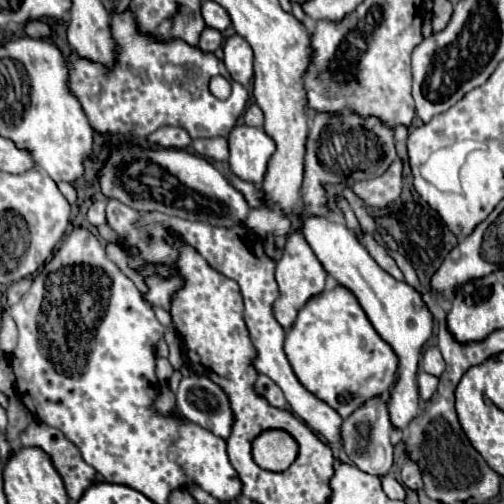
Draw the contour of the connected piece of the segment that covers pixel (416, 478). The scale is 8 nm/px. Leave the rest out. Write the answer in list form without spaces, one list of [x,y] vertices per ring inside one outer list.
[[[405,454],[405,458],[403,458],[401,478],[403,478],[403,484],[409,486],[409,488],[413,488],[413,490],[421,490],[421,488],[423,488],[423,482],[421,482],[421,470],[419,470],[417,462],[409,458],[409,454]]]

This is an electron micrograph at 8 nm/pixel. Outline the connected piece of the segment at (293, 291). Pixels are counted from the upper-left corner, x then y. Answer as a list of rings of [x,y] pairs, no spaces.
[[[301,228],[287,238],[287,244],[283,248],[283,256],[275,266],[275,276],[277,276],[277,284],[279,284],[281,294],[275,300],[273,310],[275,310],[277,322],[287,330],[287,328],[291,328],[291,324],[297,318],[297,312],[307,304],[307,300],[325,290],[325,278],[327,278],[327,272],[325,272],[323,264],[317,260],[315,252],[307,244]]]

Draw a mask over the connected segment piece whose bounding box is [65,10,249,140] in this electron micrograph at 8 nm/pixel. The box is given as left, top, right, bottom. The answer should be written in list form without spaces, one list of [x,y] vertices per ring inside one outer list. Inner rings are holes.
[[[131,10],[111,14],[111,36],[115,40],[113,68],[81,58],[77,52],[71,52],[65,62],[69,70],[69,92],[79,100],[95,132],[103,136],[131,134],[145,138],[161,126],[181,126],[191,140],[213,136],[227,138],[229,130],[243,114],[249,94],[243,84],[231,80],[223,60],[179,38],[161,42],[153,34],[143,34]],[[217,74],[225,76],[233,86],[227,100],[215,98],[207,88],[209,78]]]

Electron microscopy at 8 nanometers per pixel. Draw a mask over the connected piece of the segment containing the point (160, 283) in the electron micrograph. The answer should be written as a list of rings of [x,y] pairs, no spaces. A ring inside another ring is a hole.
[[[151,276],[151,278],[145,278],[147,286],[149,286],[149,294],[147,294],[147,300],[153,302],[155,306],[161,306],[165,310],[169,310],[169,302],[173,298],[173,292],[177,288],[181,288],[181,278],[173,276],[173,278],[161,278],[161,276]]]

